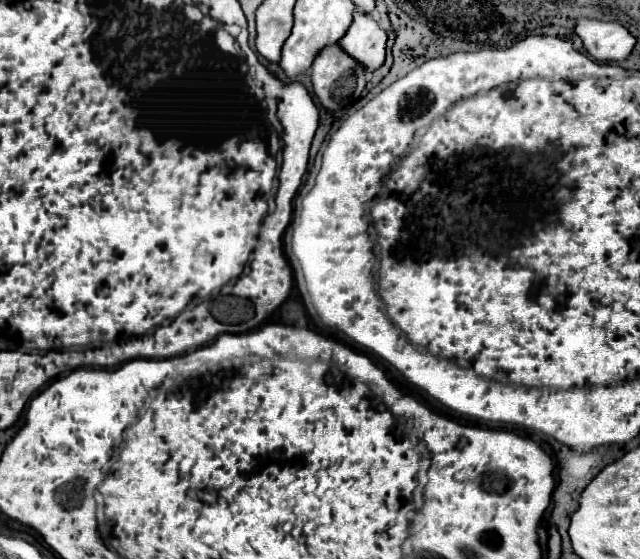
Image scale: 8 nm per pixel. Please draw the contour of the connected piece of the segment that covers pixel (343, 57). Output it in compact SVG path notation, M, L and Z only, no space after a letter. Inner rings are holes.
M340 44L326 46L318 52L318 56L312 62L312 86L326 110L342 110L354 102L354 98L360 98L364 86L366 86L366 74L368 70L354 60L350 54L346 54Z

